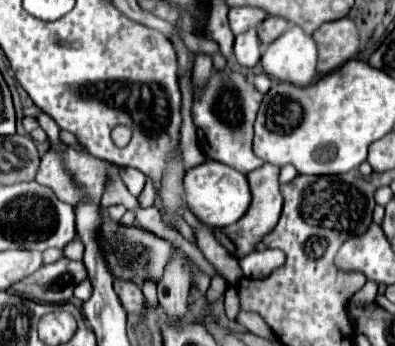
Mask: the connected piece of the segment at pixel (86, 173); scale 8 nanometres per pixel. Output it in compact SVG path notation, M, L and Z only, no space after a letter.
M68 148L64 156L58 156L56 152L48 150L46 156L40 162L38 174L36 174L36 182L48 186L58 200L74 206L78 204L82 198L92 198L96 204L100 204L100 196L104 190L104 172L106 172L106 162L88 156L86 152L78 152L74 148Z

